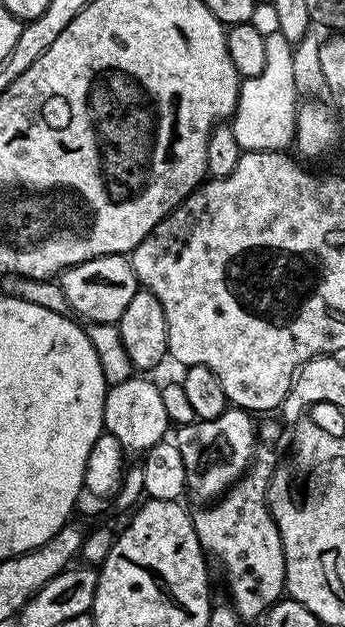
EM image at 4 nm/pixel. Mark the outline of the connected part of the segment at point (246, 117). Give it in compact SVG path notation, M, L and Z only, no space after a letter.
M277 29L265 34L265 65L261 75L239 84L237 109L230 126L243 151L282 151L293 144L300 92L293 76L293 44Z

